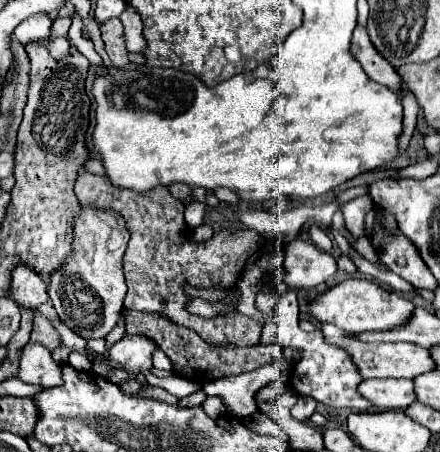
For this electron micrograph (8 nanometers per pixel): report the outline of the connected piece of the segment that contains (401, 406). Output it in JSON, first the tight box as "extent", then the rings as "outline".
{"extent":[359,380,415,410],"outline":[[[365,380],[359,392],[375,406],[375,410],[405,410],[415,402],[413,380]]]}

